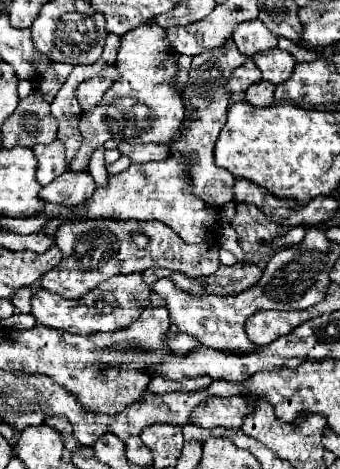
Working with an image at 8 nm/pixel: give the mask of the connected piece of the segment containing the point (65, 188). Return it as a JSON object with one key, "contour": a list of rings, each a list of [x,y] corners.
{"contour":[[[67,169],[53,183],[45,185],[41,189],[41,195],[45,201],[51,201],[51,203],[71,205],[71,203],[83,203],[83,199],[89,199],[93,189],[95,189],[95,181],[89,175],[89,171]]]}

